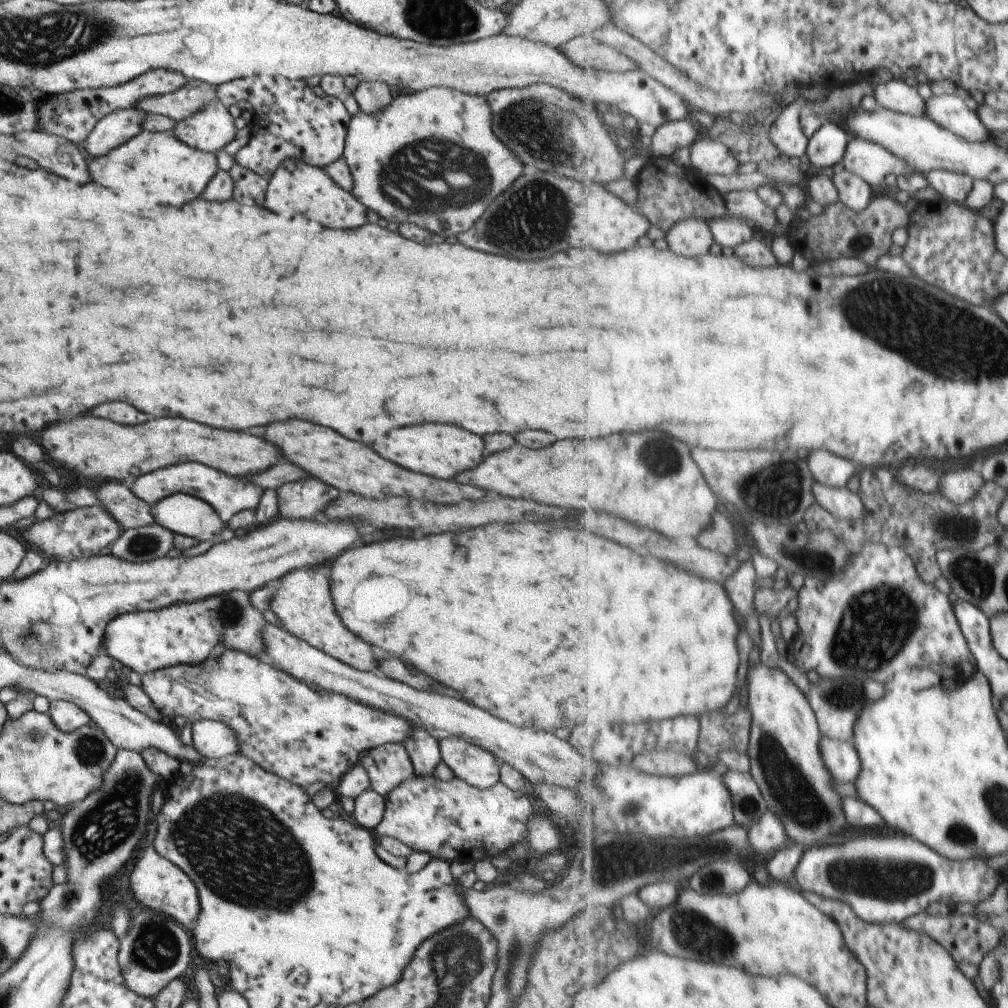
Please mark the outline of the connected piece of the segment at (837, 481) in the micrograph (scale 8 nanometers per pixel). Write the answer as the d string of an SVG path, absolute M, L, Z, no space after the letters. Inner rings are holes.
M827 450L811 452L807 458L807 464L811 467L817 481L832 487L845 487L855 474L859 474L857 470L859 466Z

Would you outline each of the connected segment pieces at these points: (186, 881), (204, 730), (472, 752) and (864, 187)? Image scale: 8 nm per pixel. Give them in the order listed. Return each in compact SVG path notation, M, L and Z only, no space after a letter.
M146 846L129 874L129 890L141 906L175 921L184 931L190 932L199 913L196 885L174 864L160 857L151 846Z
M211 719L192 721L192 747L201 757L219 758L238 753L235 735L227 725Z
M449 737L438 742L438 753L455 777L475 788L486 789L499 782L498 764L501 762L477 745Z
M846 168L831 175L839 189L841 202L857 212L869 208L875 194L866 180Z

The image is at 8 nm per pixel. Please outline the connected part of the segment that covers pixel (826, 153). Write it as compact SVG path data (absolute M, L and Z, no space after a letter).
M825 122L810 138L807 155L812 167L829 171L836 162L843 161L848 144L847 133L839 125Z

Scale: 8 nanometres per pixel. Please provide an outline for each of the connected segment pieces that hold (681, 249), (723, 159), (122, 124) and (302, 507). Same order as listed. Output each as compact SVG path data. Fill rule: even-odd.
M690 218L677 222L667 232L671 250L683 256L703 256L715 242L710 223L703 218Z
M701 138L692 144L690 152L691 168L699 174L731 176L737 172L739 160L725 143Z
M134 105L106 114L95 123L93 130L81 142L79 147L83 156L103 156L103 153L129 141L142 131L146 114Z
M315 477L282 484L277 490L277 510L285 518L313 518L319 508L333 500L338 490Z

